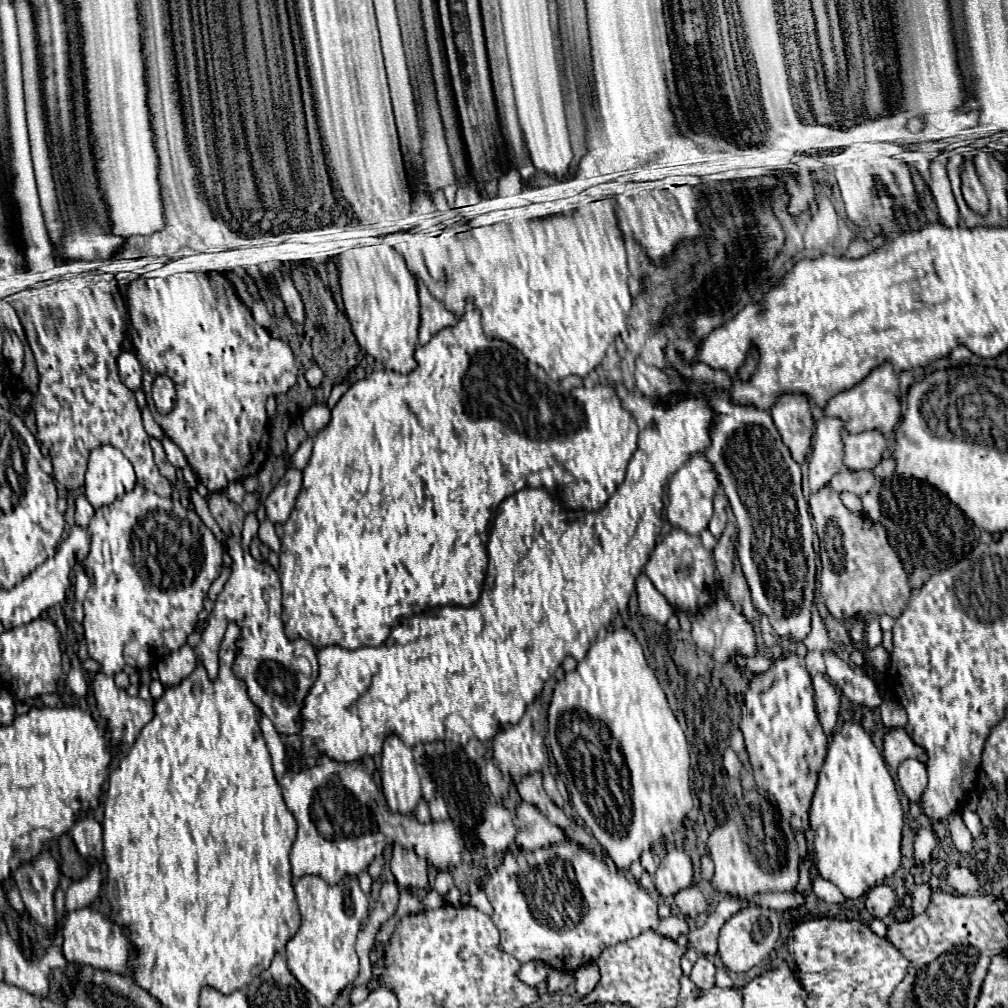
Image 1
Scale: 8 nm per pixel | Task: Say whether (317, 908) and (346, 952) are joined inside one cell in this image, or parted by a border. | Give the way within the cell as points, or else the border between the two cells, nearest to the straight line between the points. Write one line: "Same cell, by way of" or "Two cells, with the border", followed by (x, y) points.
Same cell, by way of (326, 946), (340, 959)

